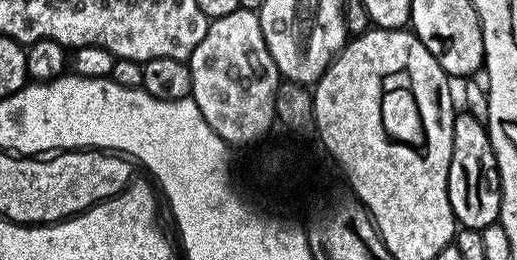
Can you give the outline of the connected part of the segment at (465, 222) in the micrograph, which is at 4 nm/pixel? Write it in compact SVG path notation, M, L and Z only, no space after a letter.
M461 111L454 116L453 119L453 138L451 139L451 167L449 168L449 198L451 199L451 211L455 211L455 219L458 226L463 229L485 229L489 225L498 224L501 215L501 176L497 170L497 160L495 159L495 151L491 147L491 139L486 122L475 119L473 115L466 111Z

